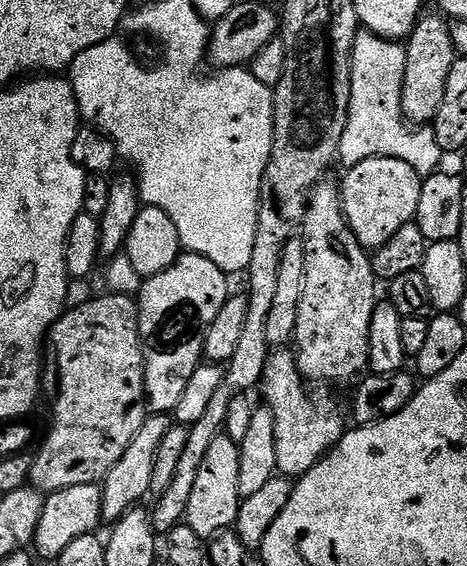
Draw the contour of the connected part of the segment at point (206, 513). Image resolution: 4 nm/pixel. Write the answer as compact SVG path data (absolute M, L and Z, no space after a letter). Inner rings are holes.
M221 434L214 438L214 442L210 442L210 450L206 450L206 458L202 458L198 479L194 482L194 490L190 494L186 517L186 522L190 530L194 530L194 534L215 538L235 525L242 499L238 490L239 465L240 446L237 441L231 440L227 434Z

